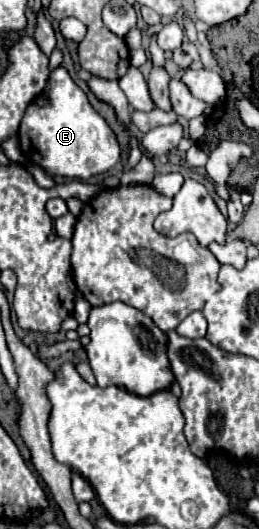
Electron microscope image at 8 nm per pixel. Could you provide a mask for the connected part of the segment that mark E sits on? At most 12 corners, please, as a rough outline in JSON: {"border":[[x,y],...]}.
{"border":[[67,69],[29,105],[23,155],[53,177],[91,179],[119,143]]}

